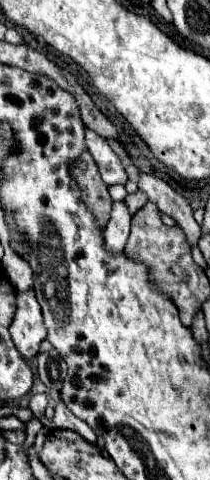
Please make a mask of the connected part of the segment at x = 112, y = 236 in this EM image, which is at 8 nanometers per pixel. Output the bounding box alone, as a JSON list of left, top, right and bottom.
[103,201,131,253]

